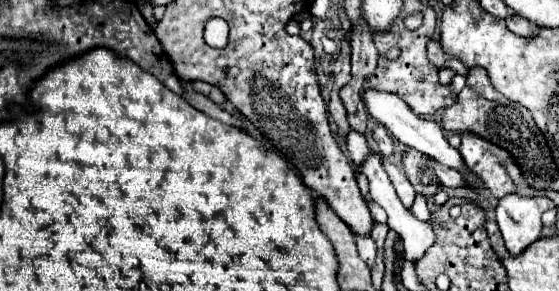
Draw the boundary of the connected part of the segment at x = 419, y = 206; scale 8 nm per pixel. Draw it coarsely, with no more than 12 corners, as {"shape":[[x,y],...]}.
{"shape":[[422,196],[416,198],[414,206],[410,208],[418,220],[432,218]]}

